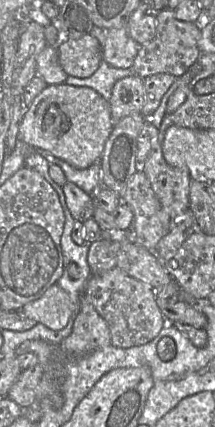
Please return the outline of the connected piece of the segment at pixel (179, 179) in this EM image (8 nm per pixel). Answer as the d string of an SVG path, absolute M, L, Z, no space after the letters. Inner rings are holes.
M166 114L160 125L158 136L151 140L151 149L142 171L162 208L174 220L189 208L190 175L187 171L169 165L163 157L162 143L165 131L173 125L171 114Z

